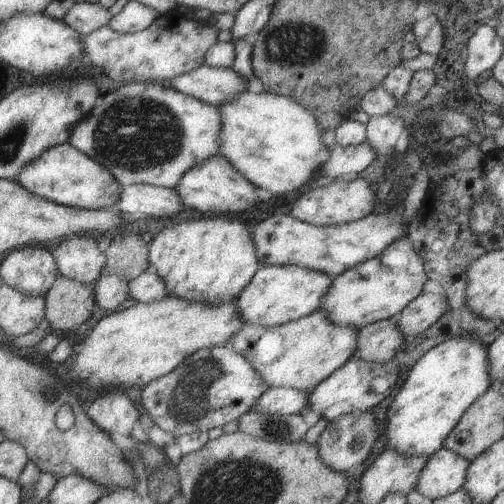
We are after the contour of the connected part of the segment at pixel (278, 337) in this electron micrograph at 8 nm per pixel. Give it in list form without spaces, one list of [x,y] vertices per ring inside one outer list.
[[[318,309],[280,326],[245,324],[225,345],[252,363],[268,389],[295,388],[309,393],[353,357],[358,346],[358,330],[348,324],[330,322],[326,312]]]

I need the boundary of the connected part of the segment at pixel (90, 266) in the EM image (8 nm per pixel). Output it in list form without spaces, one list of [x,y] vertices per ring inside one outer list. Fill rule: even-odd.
[[[74,236],[64,240],[53,254],[59,274],[80,284],[93,285],[102,276],[106,256],[94,236]]]

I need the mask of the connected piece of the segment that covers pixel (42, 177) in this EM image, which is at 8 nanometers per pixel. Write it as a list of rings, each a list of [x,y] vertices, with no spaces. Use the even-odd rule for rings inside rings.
[[[69,142],[52,146],[36,160],[24,166],[16,178],[26,190],[46,200],[78,209],[98,210],[115,208],[124,185],[112,176],[103,165],[88,154],[76,150]]]

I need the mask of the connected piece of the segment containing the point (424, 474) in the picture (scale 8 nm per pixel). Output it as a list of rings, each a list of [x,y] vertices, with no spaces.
[[[442,447],[429,456],[426,466],[420,472],[415,490],[432,500],[444,498],[462,489],[470,465],[471,462],[466,458]]]

